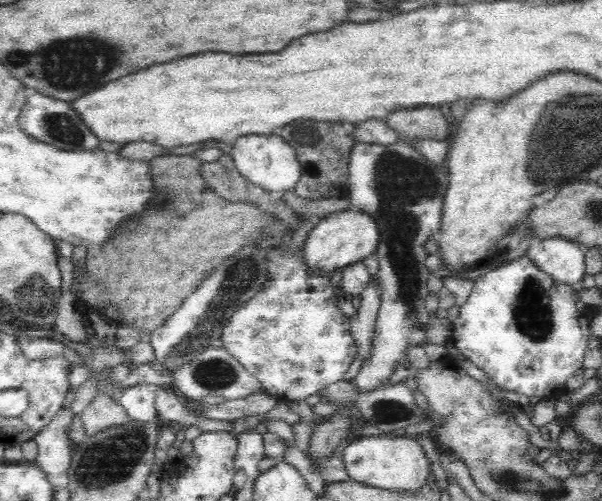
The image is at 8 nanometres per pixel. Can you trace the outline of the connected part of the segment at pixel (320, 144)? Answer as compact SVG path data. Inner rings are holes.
M301 118L291 121L276 134L283 136L293 146L301 165L301 180L294 191L303 200L343 198L348 196L348 164L350 152L356 144L356 126L349 121L329 120L327 122Z

